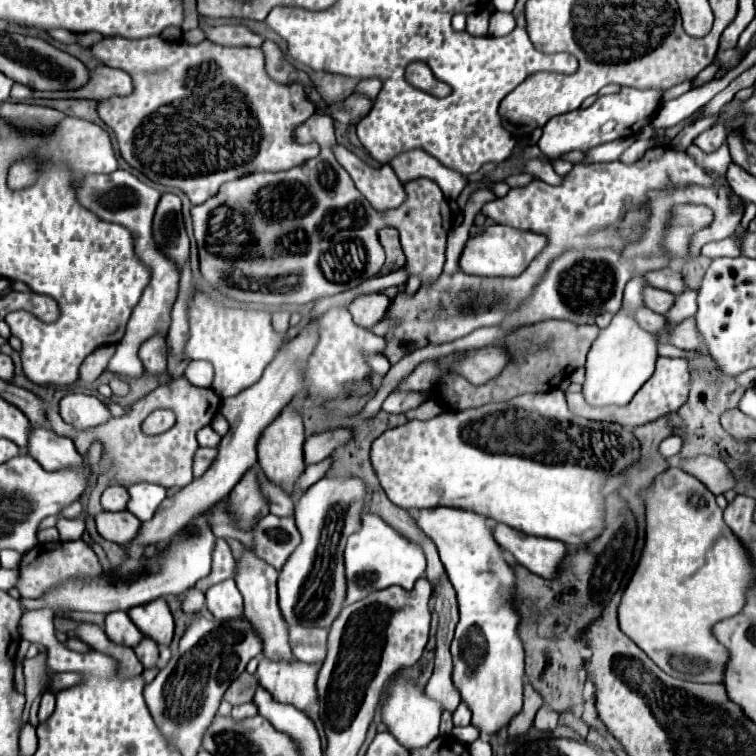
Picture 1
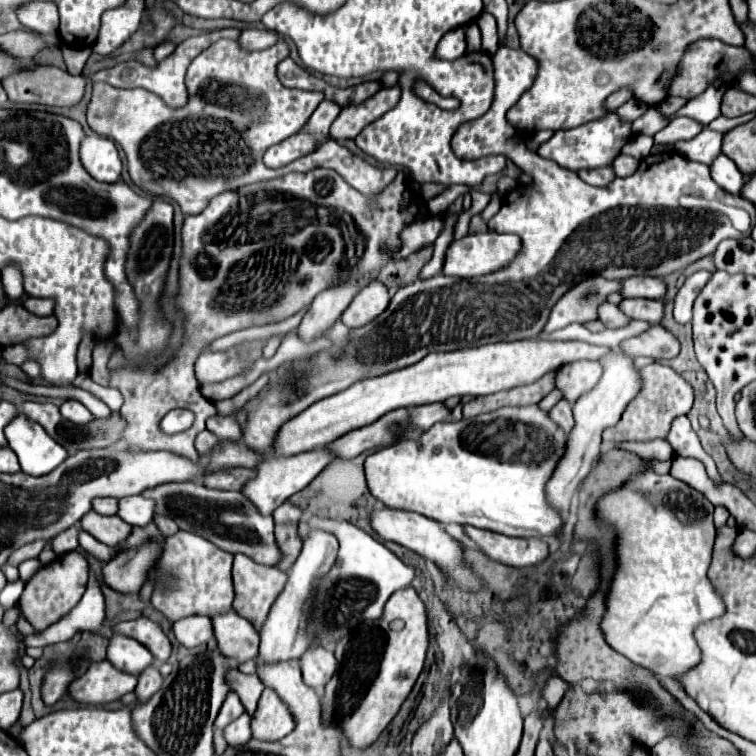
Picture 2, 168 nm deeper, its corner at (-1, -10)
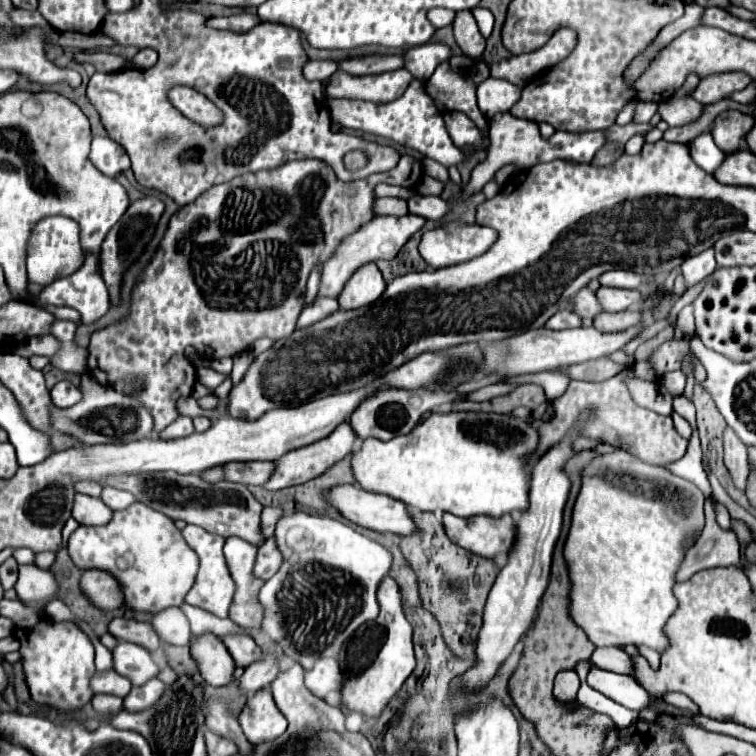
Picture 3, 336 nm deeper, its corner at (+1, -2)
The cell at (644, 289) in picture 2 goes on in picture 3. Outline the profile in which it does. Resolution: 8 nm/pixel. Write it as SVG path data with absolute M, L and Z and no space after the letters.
M609 270L607 274L599 276L599 282L601 286L613 286L613 288L639 288L643 276L631 270Z

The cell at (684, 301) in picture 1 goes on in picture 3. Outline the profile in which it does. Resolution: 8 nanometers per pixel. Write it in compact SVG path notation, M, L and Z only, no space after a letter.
M713 248L705 250L703 254L697 254L695 258L687 258L683 262L683 276L687 286L695 286L697 282L701 282L705 276L713 274L713 270L717 268L715 258L713 258Z

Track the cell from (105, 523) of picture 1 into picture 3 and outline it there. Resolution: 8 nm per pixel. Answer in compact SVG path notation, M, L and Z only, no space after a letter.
M75 494L75 504L73 504L73 518L79 524L87 526L103 526L111 520L113 512L103 504L101 498L91 498L85 494Z

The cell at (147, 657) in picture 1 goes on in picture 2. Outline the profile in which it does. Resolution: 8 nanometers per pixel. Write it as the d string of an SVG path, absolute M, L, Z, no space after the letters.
M149 666L147 670L143 670L139 674L139 684L135 688L135 694L137 694L139 702L149 700L161 688L161 682L163 682L163 676L159 674L159 670L155 666Z

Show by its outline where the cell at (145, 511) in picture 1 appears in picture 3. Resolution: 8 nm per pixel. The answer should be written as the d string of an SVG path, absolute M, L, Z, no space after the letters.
M105 486L105 488L103 488L101 500L103 500L111 510L125 510L125 508L129 508L133 502L137 502L131 492L117 490L117 488L113 488L113 486Z

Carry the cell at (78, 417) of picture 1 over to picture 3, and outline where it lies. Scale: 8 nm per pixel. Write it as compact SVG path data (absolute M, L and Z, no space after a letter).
M61 380L51 388L51 400L59 408L69 408L69 406L77 404L79 398L83 398L81 390L75 384L71 384L69 380Z

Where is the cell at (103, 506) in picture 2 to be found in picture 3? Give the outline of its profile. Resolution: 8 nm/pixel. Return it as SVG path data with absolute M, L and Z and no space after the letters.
M77 482L77 484L75 484L75 490L81 492L81 494L87 494L87 496L95 496L95 498L99 498L103 486L97 484L97 482Z

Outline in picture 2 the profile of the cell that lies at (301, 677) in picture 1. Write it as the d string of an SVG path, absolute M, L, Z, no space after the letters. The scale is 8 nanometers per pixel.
M265 688L257 706L257 714L251 718L253 738L257 740L281 740L295 728L295 718L291 710L277 698L277 692Z

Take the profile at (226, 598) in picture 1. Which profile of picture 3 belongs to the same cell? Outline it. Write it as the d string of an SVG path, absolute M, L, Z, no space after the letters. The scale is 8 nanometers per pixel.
M231 634L231 636L225 636L223 642L227 644L227 650L233 656L237 668L247 668L247 666L251 666L251 662L259 662L261 650L257 648L257 644L251 636Z

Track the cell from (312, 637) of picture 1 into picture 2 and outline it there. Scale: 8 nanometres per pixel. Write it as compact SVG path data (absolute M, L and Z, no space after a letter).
M311 646L309 650L305 650L305 654L299 658L299 664L303 682L315 690L321 690L337 668L333 652L323 646Z

